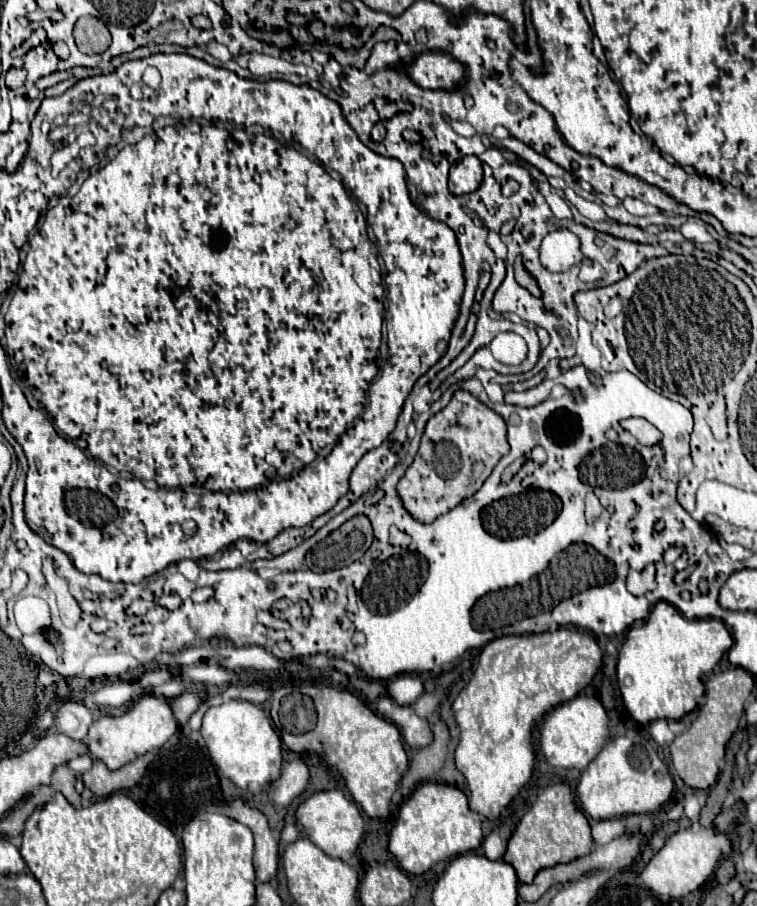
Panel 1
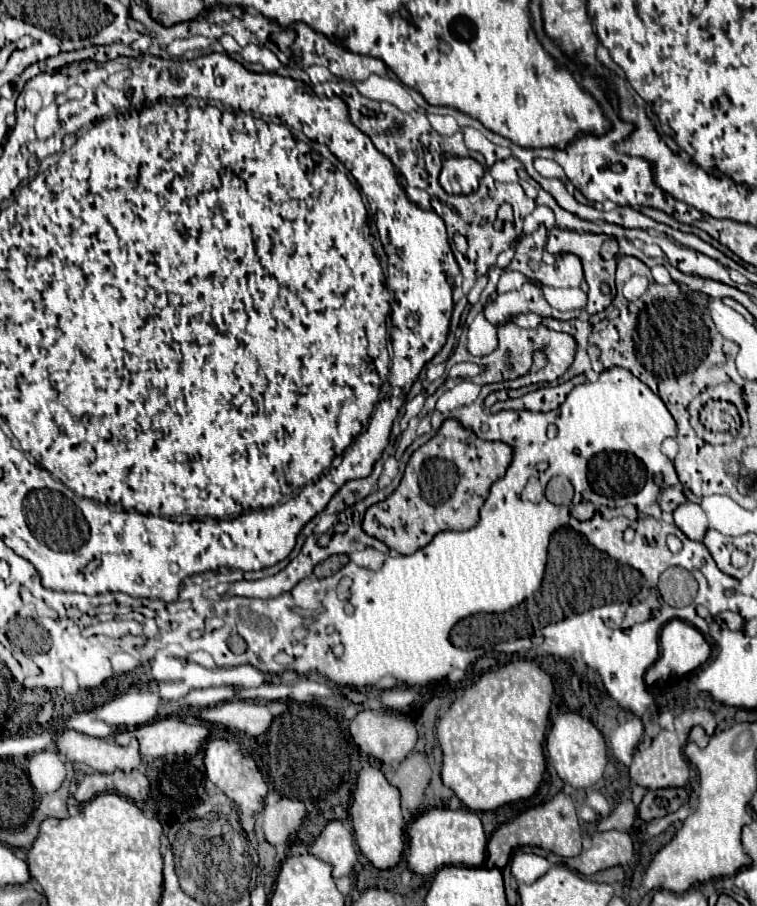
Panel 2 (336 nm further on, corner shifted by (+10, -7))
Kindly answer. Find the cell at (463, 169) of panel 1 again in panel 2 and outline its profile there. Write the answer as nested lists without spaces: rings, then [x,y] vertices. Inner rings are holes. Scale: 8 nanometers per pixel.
[[[449,157],[441,169],[441,187],[449,195],[467,195],[477,191],[479,179],[483,177],[483,167],[471,157]]]

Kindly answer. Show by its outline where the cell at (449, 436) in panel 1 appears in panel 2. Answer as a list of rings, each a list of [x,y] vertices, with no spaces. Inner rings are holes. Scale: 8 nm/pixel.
[[[445,419],[437,435],[421,445],[405,467],[399,487],[383,501],[367,509],[363,529],[397,553],[415,553],[439,531],[465,531],[479,521],[479,509],[493,481],[503,477],[511,463],[511,447],[501,441],[481,441],[455,419]]]

